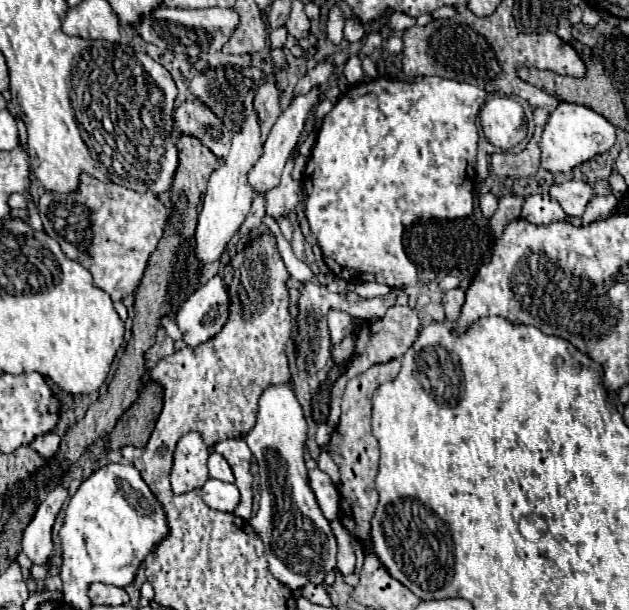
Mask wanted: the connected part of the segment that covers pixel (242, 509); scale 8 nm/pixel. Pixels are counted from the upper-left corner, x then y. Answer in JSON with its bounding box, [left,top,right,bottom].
[214,438,252,520]

